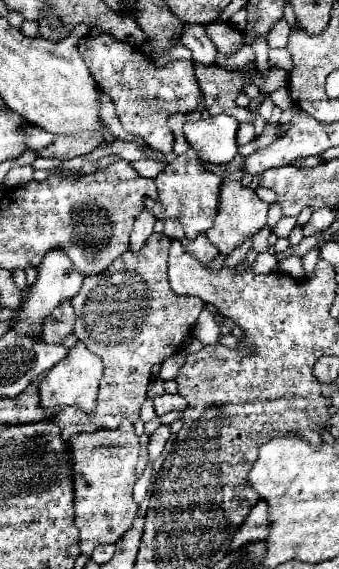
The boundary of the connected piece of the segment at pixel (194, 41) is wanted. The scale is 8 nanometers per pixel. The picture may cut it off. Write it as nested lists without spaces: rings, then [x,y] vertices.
[[[184,25],[180,43],[192,51],[192,61],[200,65],[216,65],[216,47],[208,39],[202,25]]]

